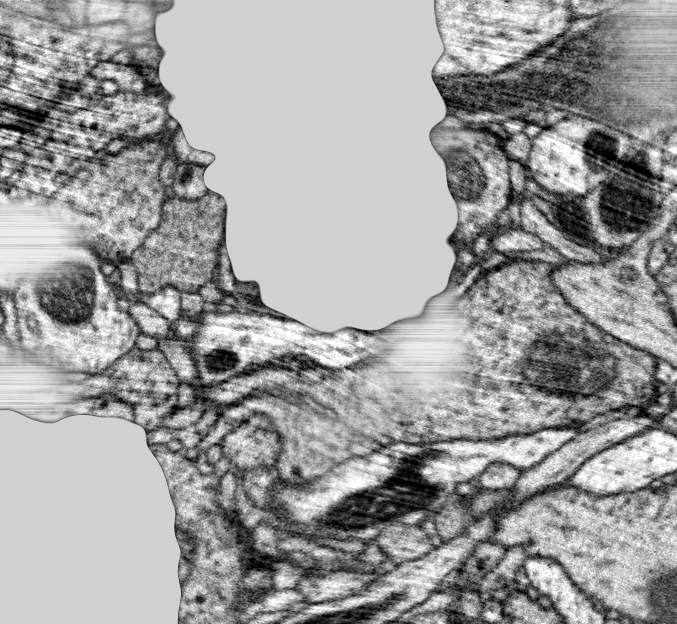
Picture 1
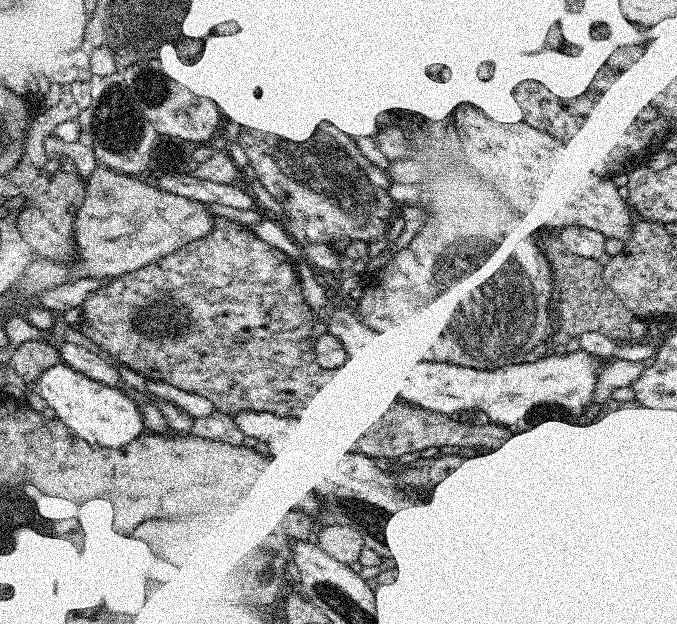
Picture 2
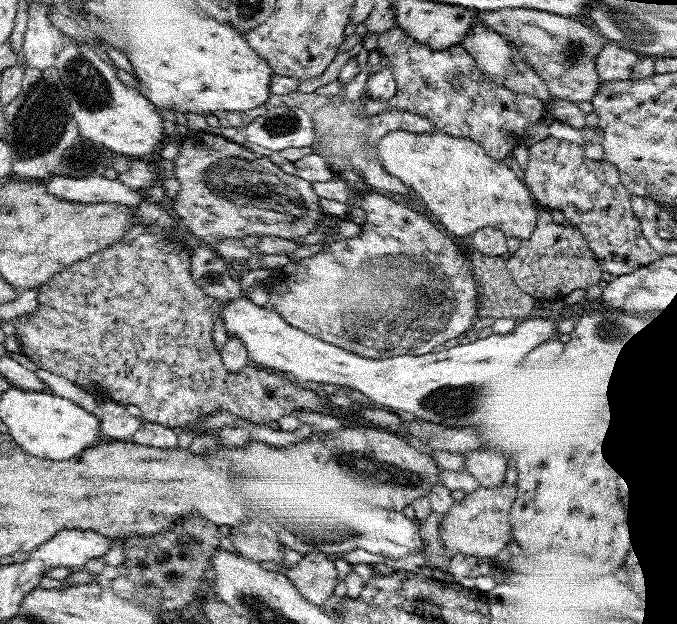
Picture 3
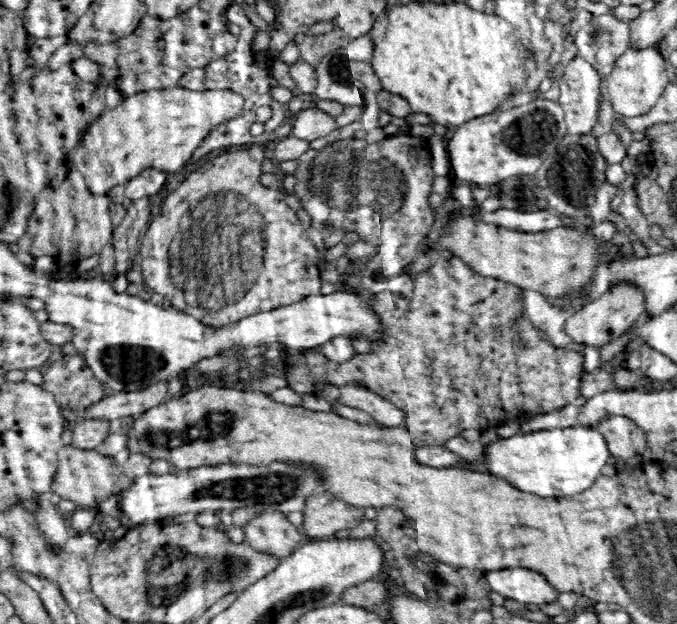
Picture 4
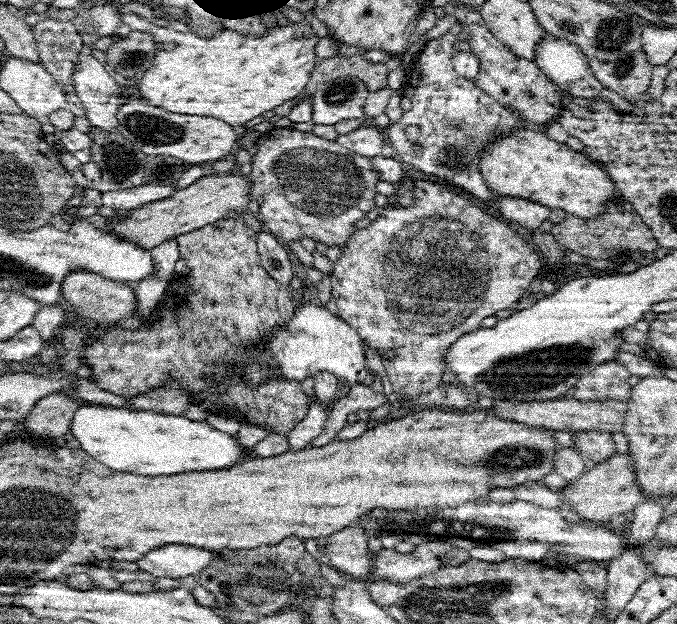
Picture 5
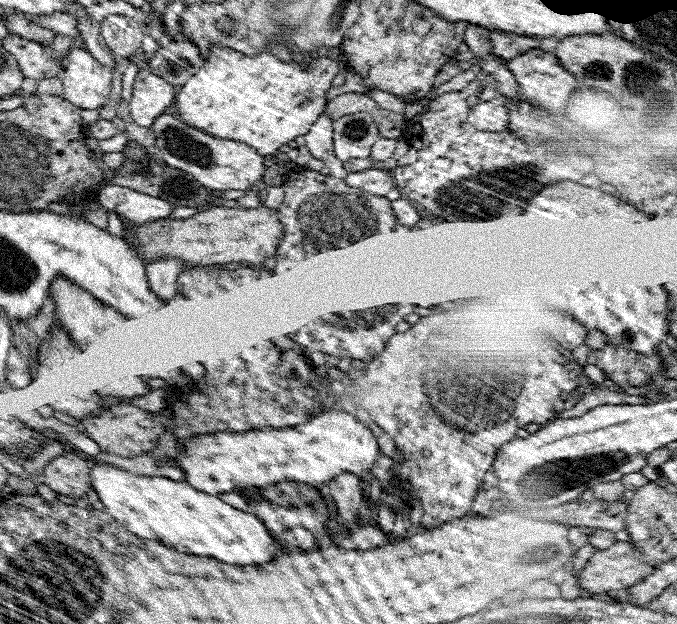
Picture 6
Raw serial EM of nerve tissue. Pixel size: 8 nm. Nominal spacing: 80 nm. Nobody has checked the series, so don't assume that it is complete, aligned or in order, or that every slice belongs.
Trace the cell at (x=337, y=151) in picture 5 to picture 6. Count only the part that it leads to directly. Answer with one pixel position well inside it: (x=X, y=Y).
(x=336, y=234)

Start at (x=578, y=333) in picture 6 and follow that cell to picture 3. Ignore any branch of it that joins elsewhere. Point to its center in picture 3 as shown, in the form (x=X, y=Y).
(x=489, y=242)

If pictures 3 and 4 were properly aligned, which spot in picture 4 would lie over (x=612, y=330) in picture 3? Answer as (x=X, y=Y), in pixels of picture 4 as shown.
(x=1, y=307)

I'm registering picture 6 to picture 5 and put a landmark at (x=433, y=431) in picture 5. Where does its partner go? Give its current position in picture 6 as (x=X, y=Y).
(x=463, y=538)

